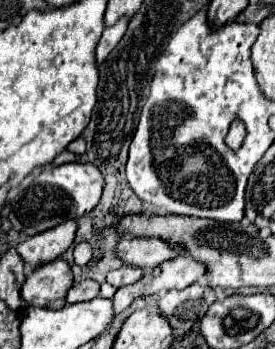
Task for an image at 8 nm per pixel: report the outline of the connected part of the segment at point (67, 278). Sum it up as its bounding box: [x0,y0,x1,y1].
[21,257,73,309]

